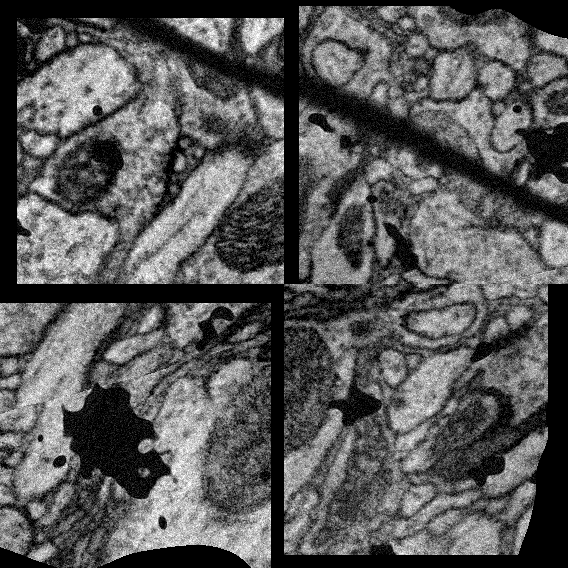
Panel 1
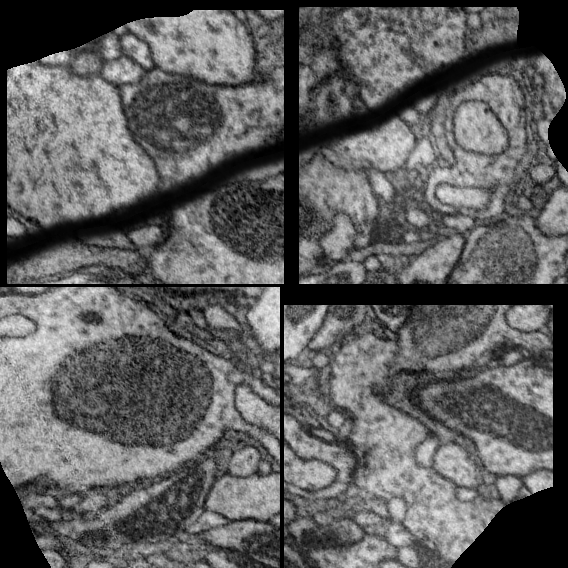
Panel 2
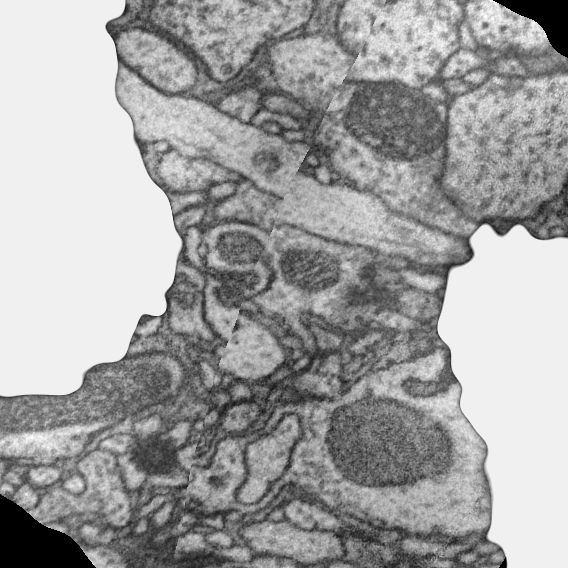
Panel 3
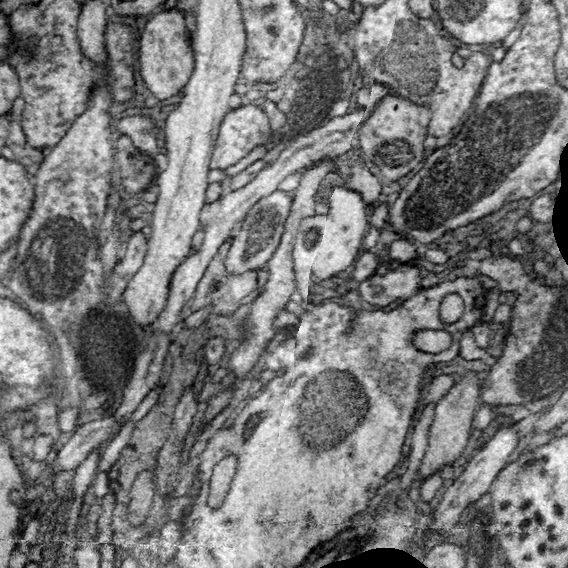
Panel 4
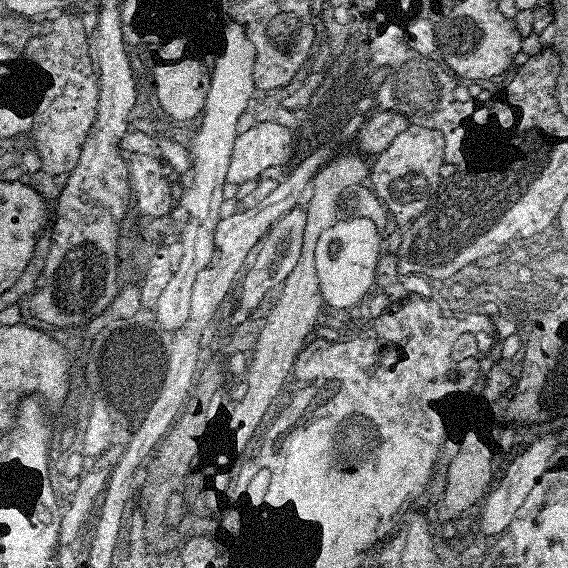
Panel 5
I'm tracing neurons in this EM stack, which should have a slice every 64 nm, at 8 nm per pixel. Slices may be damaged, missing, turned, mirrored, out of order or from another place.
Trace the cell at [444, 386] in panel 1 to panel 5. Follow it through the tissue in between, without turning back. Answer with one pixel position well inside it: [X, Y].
[469, 474]

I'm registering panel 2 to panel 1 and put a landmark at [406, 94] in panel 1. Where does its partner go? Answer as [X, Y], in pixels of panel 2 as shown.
[512, 204]

